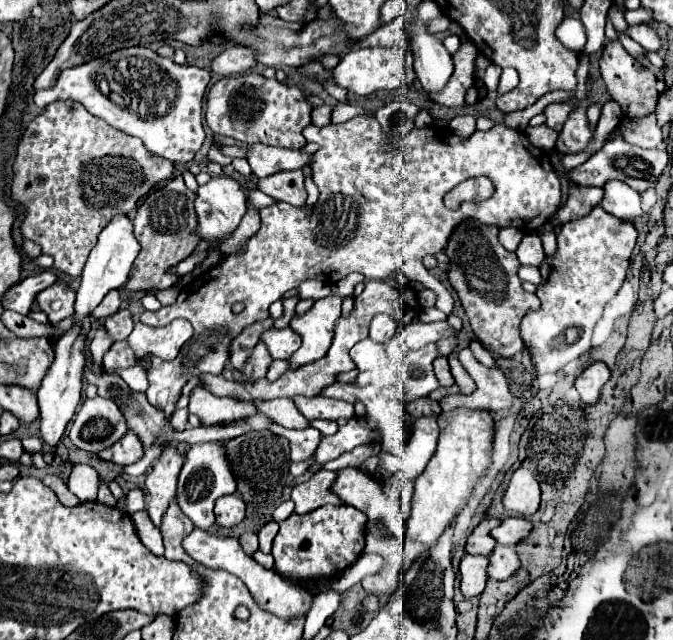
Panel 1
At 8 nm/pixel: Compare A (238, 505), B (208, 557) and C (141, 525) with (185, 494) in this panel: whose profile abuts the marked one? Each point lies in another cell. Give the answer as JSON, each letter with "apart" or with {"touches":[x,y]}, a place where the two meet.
{"A":{"touches":[214,505]},"B":{"touches":[202,529]},"C":"apart"}

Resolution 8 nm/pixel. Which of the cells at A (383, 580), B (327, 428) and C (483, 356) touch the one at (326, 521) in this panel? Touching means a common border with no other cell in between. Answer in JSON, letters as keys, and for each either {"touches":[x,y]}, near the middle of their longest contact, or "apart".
{"A":{"touches":[367,521]},"B":"apart","C":"apart"}

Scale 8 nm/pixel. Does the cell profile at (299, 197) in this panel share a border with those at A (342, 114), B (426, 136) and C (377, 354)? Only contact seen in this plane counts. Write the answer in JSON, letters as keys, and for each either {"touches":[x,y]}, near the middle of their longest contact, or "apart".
{"A":"apart","B":{"touches":[291,204]},"C":"apart"}

